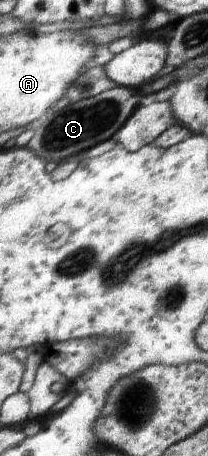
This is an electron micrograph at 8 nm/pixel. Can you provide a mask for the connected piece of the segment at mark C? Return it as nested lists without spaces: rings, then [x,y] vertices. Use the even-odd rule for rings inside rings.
[[[123,85],[69,104],[45,118],[26,147],[38,154],[39,159],[55,163],[61,163],[75,154],[84,154],[90,147],[113,137],[123,127],[133,110],[140,105],[142,95],[140,90]]]

